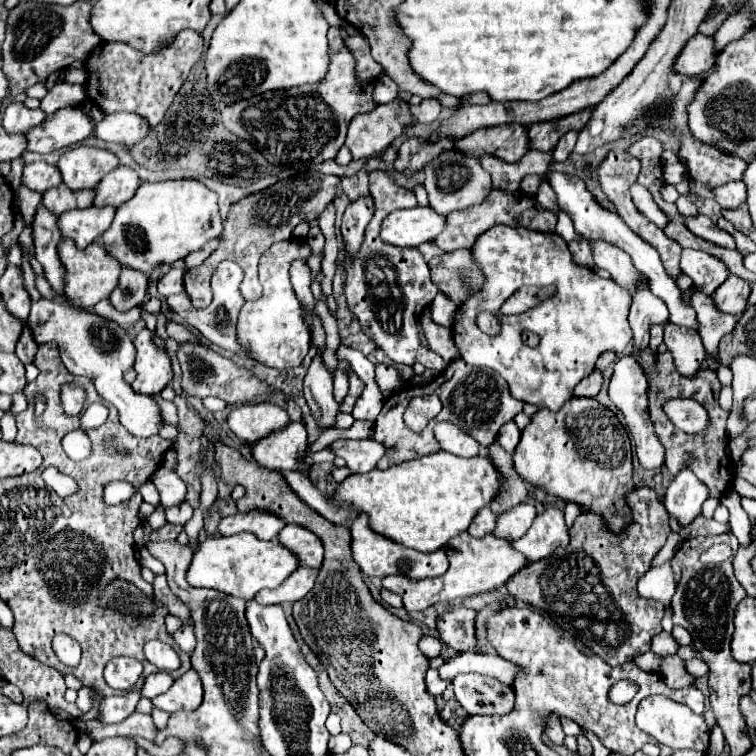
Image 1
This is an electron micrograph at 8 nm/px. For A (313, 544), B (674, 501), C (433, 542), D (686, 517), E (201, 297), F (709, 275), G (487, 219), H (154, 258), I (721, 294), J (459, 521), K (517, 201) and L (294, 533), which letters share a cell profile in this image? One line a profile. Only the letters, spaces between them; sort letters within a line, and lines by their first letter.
A L
B D
C J
E
F
G K
H
I

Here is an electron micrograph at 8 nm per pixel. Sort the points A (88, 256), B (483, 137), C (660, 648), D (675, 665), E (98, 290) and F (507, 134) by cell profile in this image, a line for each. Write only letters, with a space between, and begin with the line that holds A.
A E
B F
C
D

